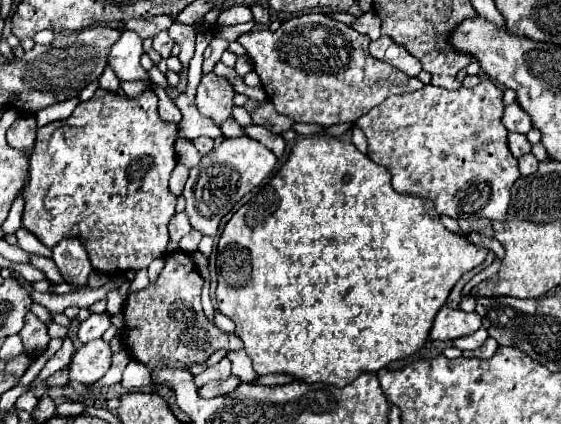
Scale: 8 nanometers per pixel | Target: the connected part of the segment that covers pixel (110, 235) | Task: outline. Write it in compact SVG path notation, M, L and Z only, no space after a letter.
M97 89L93 99L79 103L69 119L41 127L29 157L29 185L23 189L23 227L49 249L61 239L77 237L83 241L93 269L107 275L147 269L155 257L161 257L169 243L167 221L175 213L175 195L169 191L169 175L177 165L177 125L159 119L157 101L155 91L145 91L139 99L129 99Z

